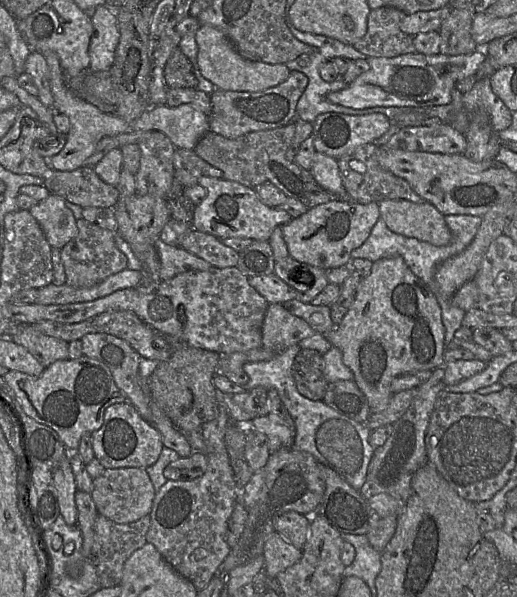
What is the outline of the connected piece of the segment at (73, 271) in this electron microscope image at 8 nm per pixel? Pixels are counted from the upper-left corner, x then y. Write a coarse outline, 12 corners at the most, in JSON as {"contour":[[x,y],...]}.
{"contour":[[84,218],[61,248],[66,283],[92,287],[127,268],[115,231]]}

